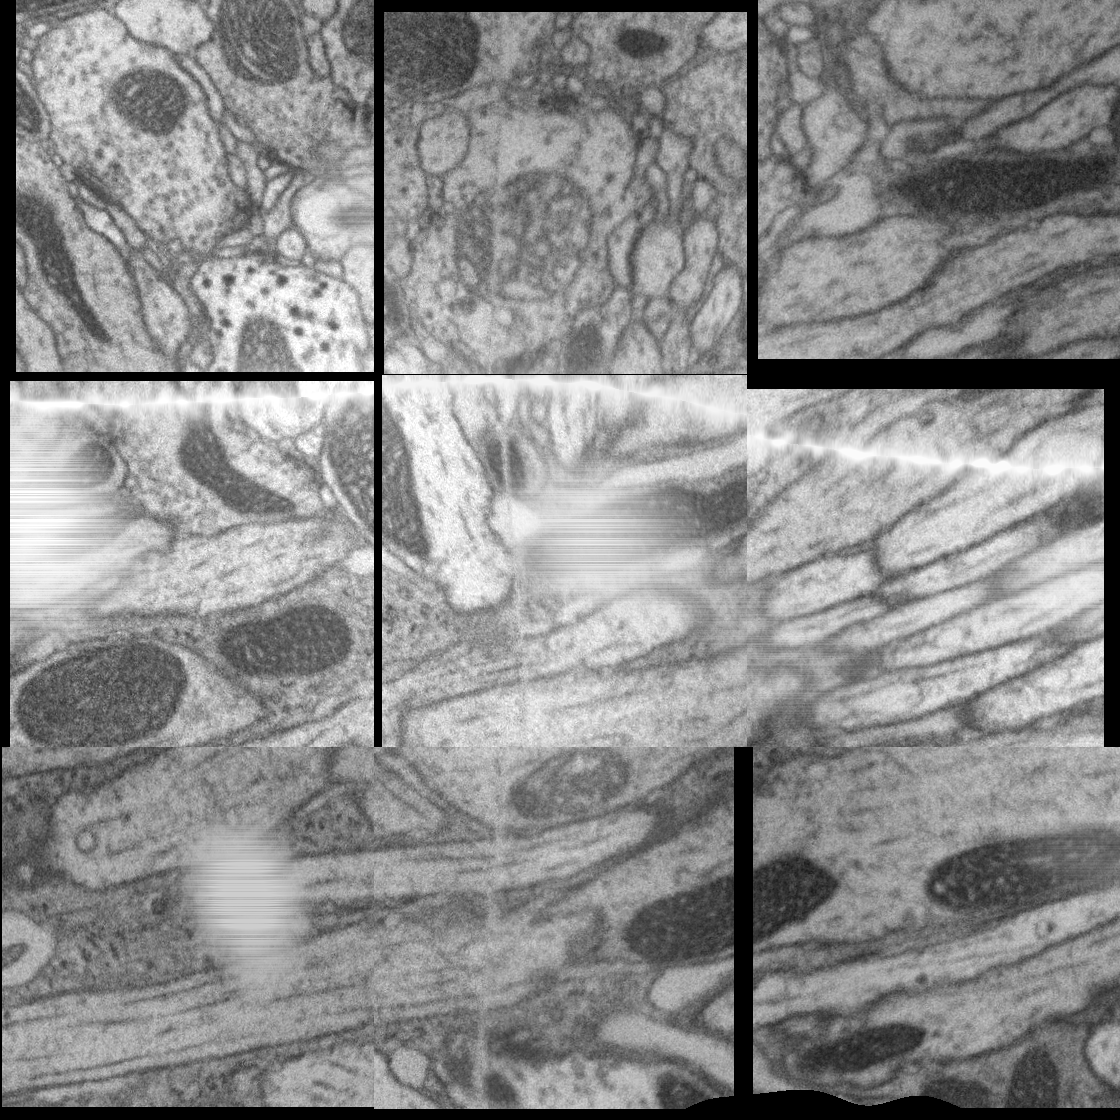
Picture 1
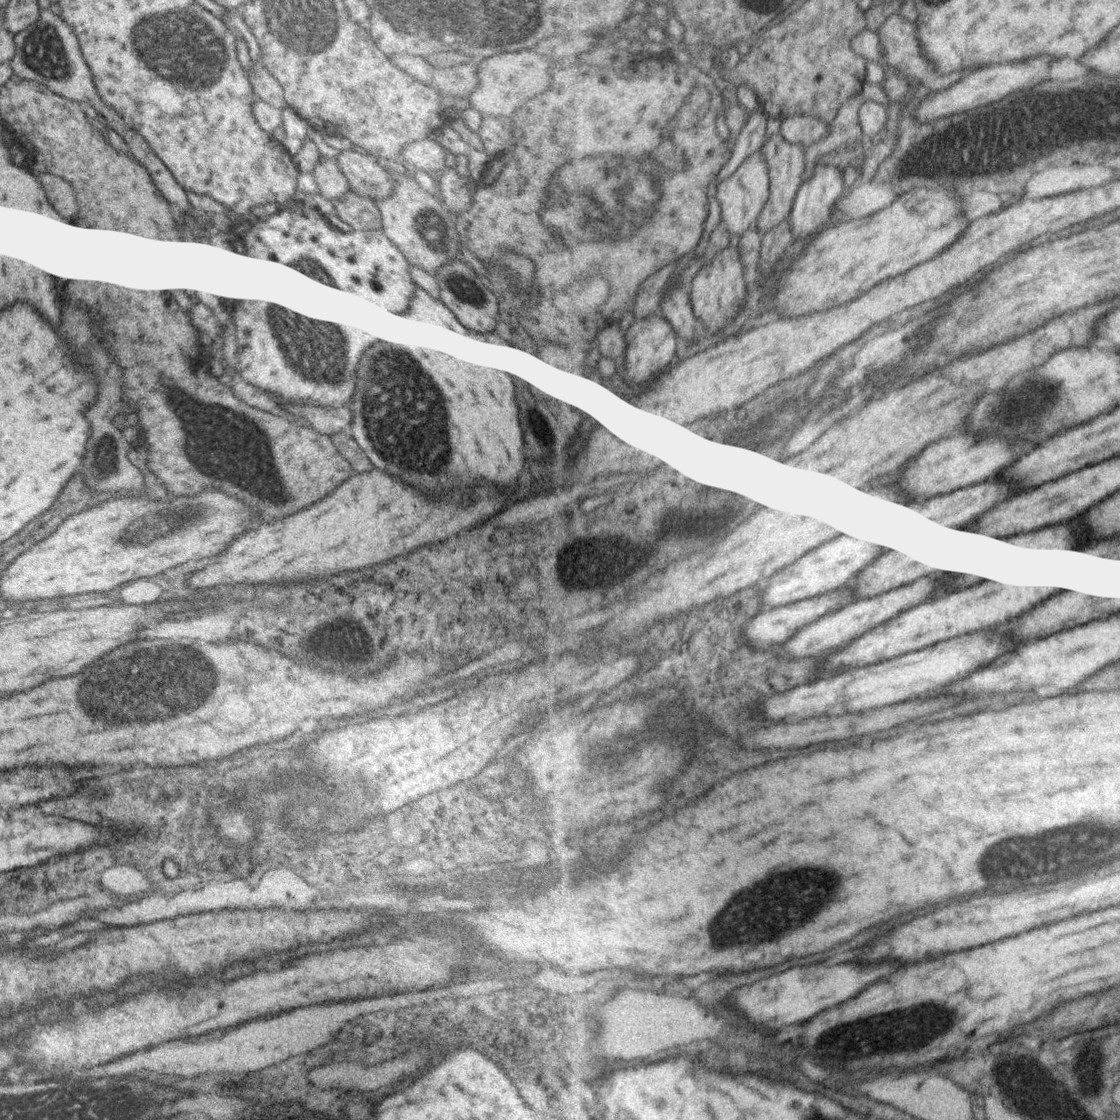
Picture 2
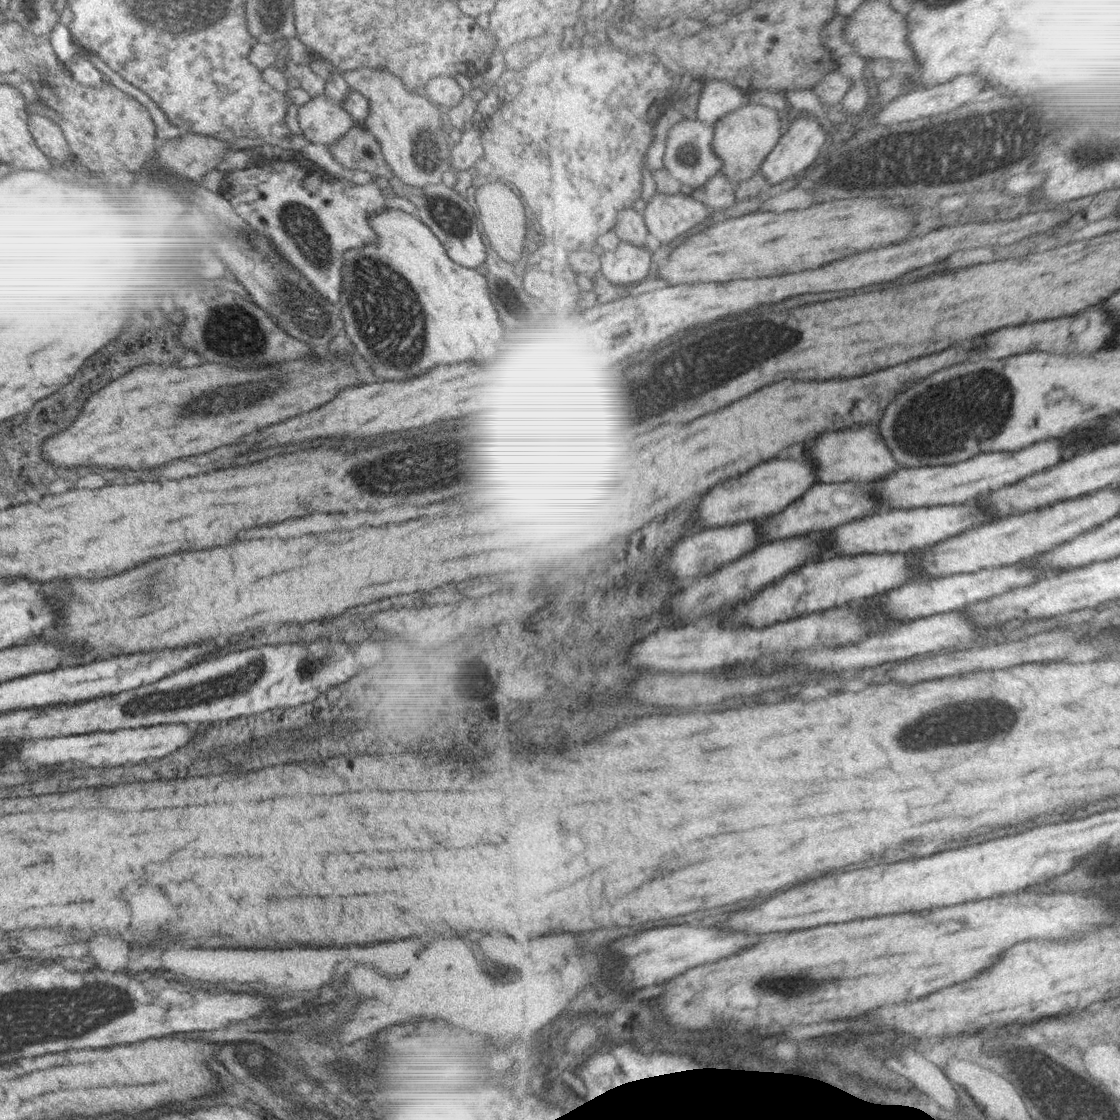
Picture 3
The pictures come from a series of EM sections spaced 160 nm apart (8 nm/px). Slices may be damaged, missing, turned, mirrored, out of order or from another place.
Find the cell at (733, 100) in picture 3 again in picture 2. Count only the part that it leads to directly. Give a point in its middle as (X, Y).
(751, 139)

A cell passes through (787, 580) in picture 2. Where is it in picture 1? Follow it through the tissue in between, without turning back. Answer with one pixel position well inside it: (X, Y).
(830, 581)

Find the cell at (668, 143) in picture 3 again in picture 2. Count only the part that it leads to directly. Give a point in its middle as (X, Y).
(745, 197)

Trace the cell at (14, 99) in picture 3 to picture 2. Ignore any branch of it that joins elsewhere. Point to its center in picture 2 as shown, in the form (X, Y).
(3, 263)

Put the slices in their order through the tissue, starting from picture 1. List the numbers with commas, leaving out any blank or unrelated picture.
1, 2, 3

